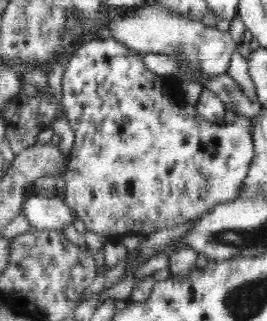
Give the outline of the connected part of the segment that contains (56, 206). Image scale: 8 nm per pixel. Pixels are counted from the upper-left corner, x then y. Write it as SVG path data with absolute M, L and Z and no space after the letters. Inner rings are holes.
M32 192L23 201L21 213L27 218L33 229L65 230L75 222L75 211L61 200L61 196L39 196Z

